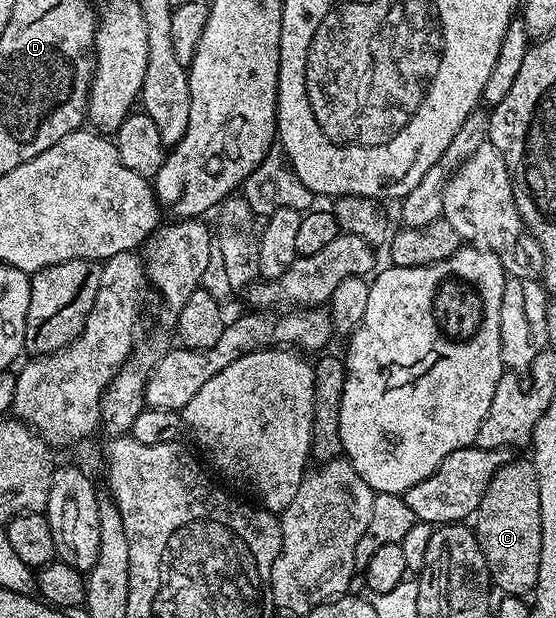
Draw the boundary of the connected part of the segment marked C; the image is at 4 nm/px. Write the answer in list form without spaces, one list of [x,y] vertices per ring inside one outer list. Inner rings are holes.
[[[511,460],[498,469],[480,500],[472,529],[478,547],[484,552],[491,583],[497,589],[499,586],[503,595],[522,596],[537,587],[540,572],[540,488],[536,484],[533,461]]]

